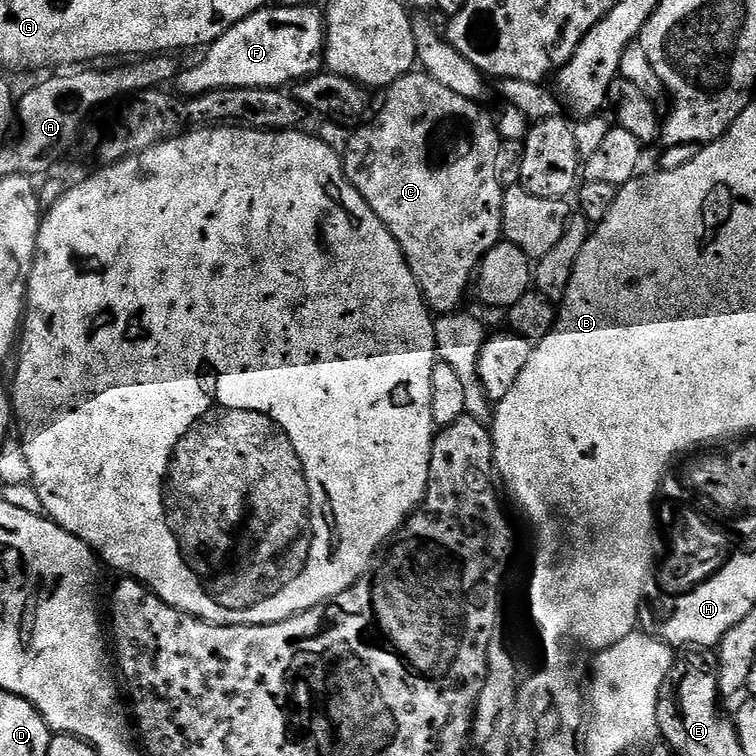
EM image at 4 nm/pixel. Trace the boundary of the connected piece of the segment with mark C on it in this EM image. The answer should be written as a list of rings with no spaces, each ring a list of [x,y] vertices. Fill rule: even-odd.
[[[423,70],[407,72],[402,78],[389,84],[383,96],[384,101],[381,102],[376,117],[369,124],[361,123],[355,129],[357,132],[349,138],[348,149],[343,149],[344,173],[347,174],[348,181],[352,183],[354,190],[358,190],[358,194],[362,194],[362,198],[370,206],[370,210],[374,210],[374,214],[378,214],[378,218],[386,226],[386,230],[390,230],[390,234],[394,234],[394,238],[418,282],[425,304],[433,313],[452,314],[459,309],[456,307],[463,302],[464,295],[470,292],[476,269],[484,261],[486,253],[502,240],[504,230],[502,202],[504,201],[505,185],[500,184],[500,176],[496,173],[496,163],[500,160],[500,136],[496,133],[495,122],[480,109],[481,105],[477,101],[467,100],[462,98],[462,94],[453,94],[451,90],[446,90],[446,86],[434,82],[434,78],[430,78],[428,73]]]

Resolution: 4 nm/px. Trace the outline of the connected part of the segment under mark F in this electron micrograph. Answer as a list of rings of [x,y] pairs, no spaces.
[[[265,6],[242,22],[230,26],[203,53],[204,61],[179,73],[181,97],[201,96],[227,88],[287,89],[325,67],[323,15],[316,8]]]

